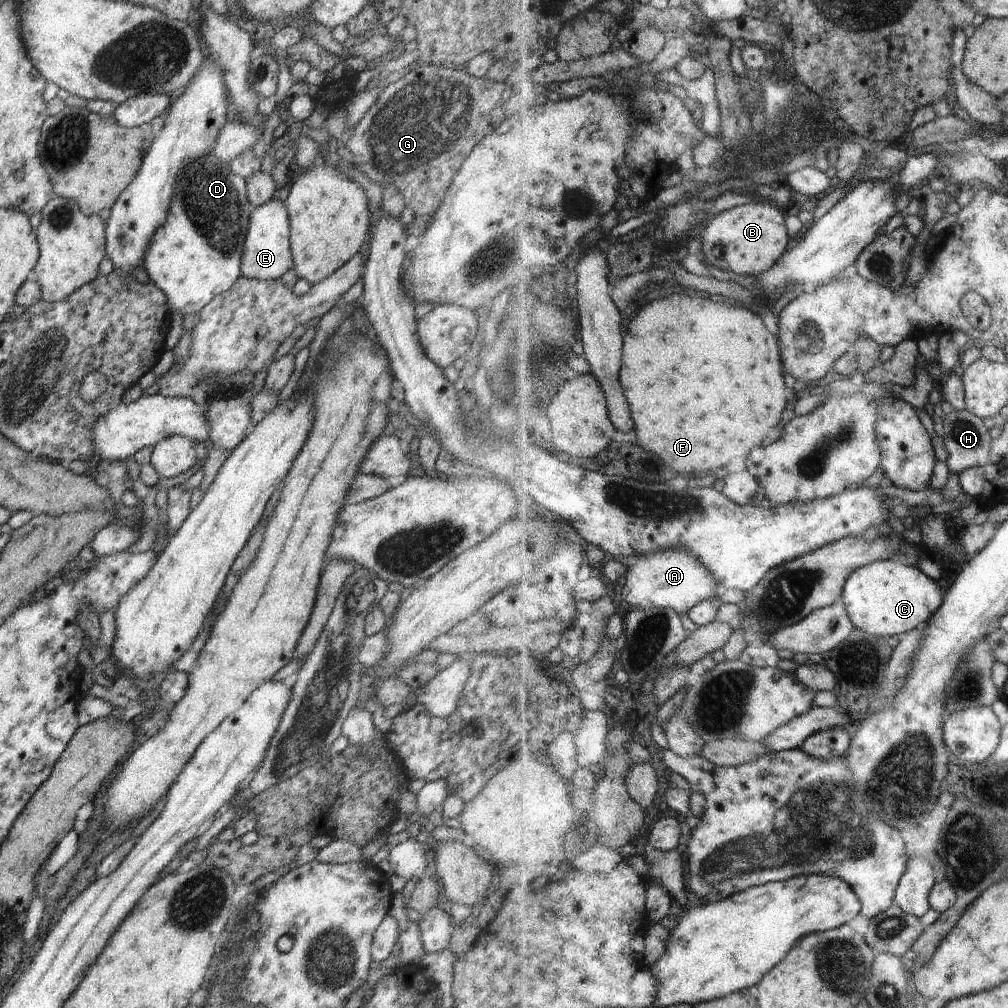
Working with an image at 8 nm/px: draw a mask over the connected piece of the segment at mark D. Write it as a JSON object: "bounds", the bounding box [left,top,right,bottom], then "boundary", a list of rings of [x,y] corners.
{"bounds":[142,153,255,318],"boundary":[[[213,153],[202,156],[200,160],[190,162],[190,164],[182,170],[179,181],[176,182],[174,188],[176,188],[176,192],[174,192],[174,196],[172,196],[172,200],[170,200],[170,212],[168,212],[168,218],[166,218],[166,222],[162,224],[162,227],[158,228],[158,230],[154,232],[154,236],[152,236],[150,244],[148,244],[148,250],[146,250],[146,254],[144,254],[144,261],[142,265],[144,269],[146,269],[150,281],[159,290],[162,290],[162,292],[166,294],[170,318],[174,312],[180,312],[183,316],[186,314],[198,314],[198,312],[200,312],[200,310],[202,310],[202,308],[204,308],[209,301],[212,301],[216,296],[219,296],[220,294],[226,292],[226,290],[229,290],[234,285],[234,282],[238,280],[241,276],[240,260],[242,259],[242,254],[244,253],[244,244],[247,240],[249,232],[250,214],[255,208],[247,198],[246,179],[232,174],[229,164],[222,164],[222,162],[218,162]]]}

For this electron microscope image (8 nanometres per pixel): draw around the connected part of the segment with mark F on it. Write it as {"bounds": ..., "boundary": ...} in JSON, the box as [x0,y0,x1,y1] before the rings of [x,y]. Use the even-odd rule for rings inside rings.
{"bounds":[622,294,792,475],"boundary":[[[676,294],[672,298],[658,300],[654,304],[651,302],[650,306],[646,306],[642,310],[640,320],[636,320],[636,322],[638,322],[636,330],[628,330],[628,336],[625,338],[628,358],[624,358],[622,384],[624,384],[624,389],[630,388],[627,398],[631,402],[633,418],[638,426],[640,444],[644,446],[645,450],[650,450],[658,455],[668,467],[677,471],[679,475],[692,473],[702,475],[705,472],[710,474],[718,468],[727,467],[735,457],[750,458],[752,450],[765,442],[768,432],[783,423],[784,410],[788,408],[788,400],[792,397],[792,393],[790,396],[786,396],[788,384],[786,384],[786,376],[784,376],[784,364],[782,364],[778,340],[766,328],[764,320],[758,314],[754,314],[752,310],[742,308],[742,306],[735,307],[722,300],[716,301],[715,298],[714,300],[710,300],[710,298],[704,300],[704,298],[690,298],[690,296]]]}

